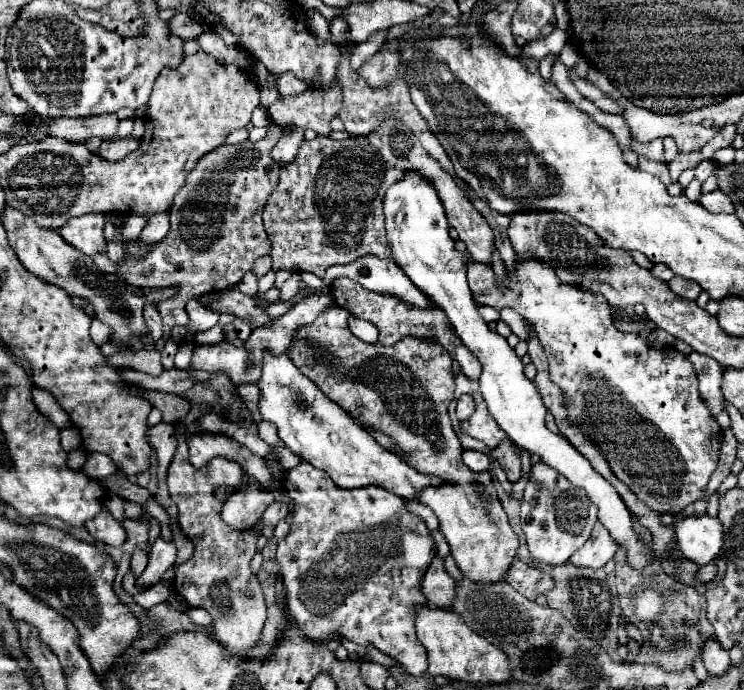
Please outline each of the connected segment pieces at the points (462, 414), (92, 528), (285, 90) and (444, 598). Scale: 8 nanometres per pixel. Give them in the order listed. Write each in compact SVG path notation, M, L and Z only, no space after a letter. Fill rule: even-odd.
M464 394L458 398L458 406L456 406L456 414L460 420L466 420L470 418L470 414L474 412L474 400L470 394Z
M102 506L102 514L98 514L98 518L92 518L90 522L86 522L84 526L90 536L94 536L94 540L104 542L108 546L122 546L126 540L126 532L122 528L122 524L118 520L114 520L114 516L108 512L106 506Z
M286 72L278 75L278 90L280 96L294 96L294 94L302 94L306 88L310 88L310 82L302 82L300 78L294 78L294 74Z
M440 556L434 558L432 566L422 578L422 592L428 598L430 606L436 608L452 608L452 602L456 598L456 582L446 572L444 560Z

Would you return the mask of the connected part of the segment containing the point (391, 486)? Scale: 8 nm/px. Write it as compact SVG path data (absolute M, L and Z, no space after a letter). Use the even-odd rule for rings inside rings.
M288 354L264 356L260 378L260 414L276 424L280 440L312 466L324 470L340 488L380 486L404 500L416 500L416 494L428 486L442 486L444 480L414 470L396 454L384 450L362 426L358 426L336 402L320 392L320 388L300 374Z

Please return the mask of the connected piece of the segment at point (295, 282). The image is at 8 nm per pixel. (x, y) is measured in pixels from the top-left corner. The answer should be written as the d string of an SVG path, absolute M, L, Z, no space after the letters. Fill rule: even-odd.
M294 272L294 274L284 282L284 286L280 288L280 300L282 300L282 302L290 302L290 300L298 294L298 290L300 290L300 274Z

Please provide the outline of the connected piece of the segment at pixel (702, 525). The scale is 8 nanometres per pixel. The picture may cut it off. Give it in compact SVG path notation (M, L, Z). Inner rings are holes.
M708 514L688 516L674 526L674 532L682 554L700 566L710 564L722 552L724 530L718 518L710 518Z

